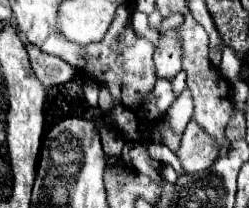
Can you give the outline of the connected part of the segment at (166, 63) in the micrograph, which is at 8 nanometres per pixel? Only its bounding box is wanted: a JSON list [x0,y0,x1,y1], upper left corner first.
[154,30,180,80]

